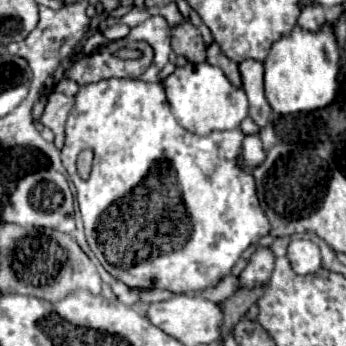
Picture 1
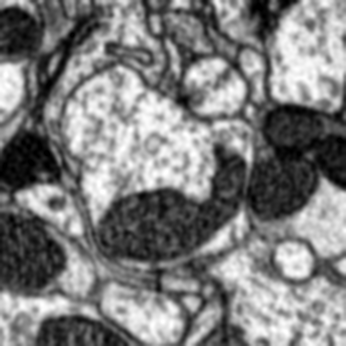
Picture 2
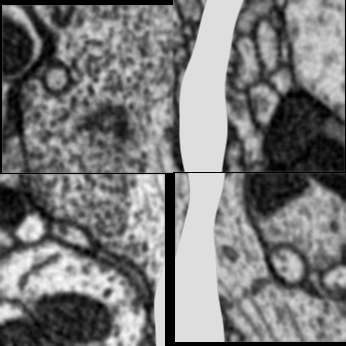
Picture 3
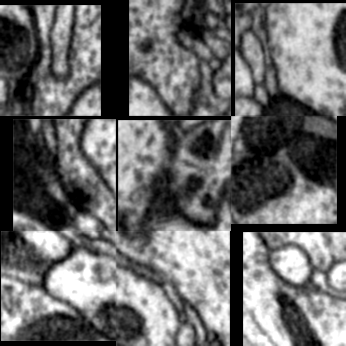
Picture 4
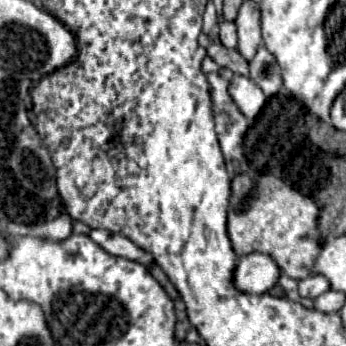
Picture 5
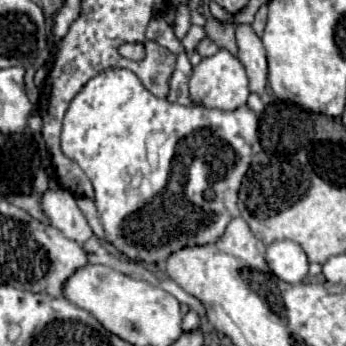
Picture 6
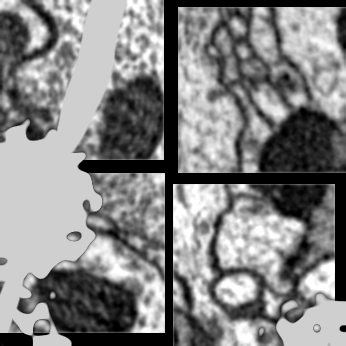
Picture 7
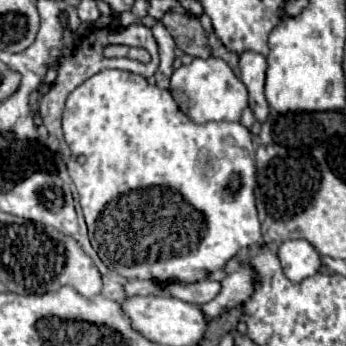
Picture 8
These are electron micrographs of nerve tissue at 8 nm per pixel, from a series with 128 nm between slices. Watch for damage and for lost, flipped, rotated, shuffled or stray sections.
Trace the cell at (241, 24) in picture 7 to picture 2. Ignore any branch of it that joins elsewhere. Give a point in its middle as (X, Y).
(212, 87)

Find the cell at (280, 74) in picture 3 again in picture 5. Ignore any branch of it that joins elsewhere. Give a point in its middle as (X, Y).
(265, 72)

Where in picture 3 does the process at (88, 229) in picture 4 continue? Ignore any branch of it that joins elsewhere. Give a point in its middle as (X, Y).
(69, 234)

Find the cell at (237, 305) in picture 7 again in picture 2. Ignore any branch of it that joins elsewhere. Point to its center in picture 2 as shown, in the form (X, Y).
(293, 259)

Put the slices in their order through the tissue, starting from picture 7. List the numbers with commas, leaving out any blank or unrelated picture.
7, 5, 3, 4, 6, 2, 8, 1

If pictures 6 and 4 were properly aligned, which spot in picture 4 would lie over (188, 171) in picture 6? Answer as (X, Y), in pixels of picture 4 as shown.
(190, 175)

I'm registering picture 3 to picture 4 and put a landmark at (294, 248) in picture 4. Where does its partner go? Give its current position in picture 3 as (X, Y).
(299, 244)

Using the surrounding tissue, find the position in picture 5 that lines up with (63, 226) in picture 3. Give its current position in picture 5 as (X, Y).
(89, 227)

